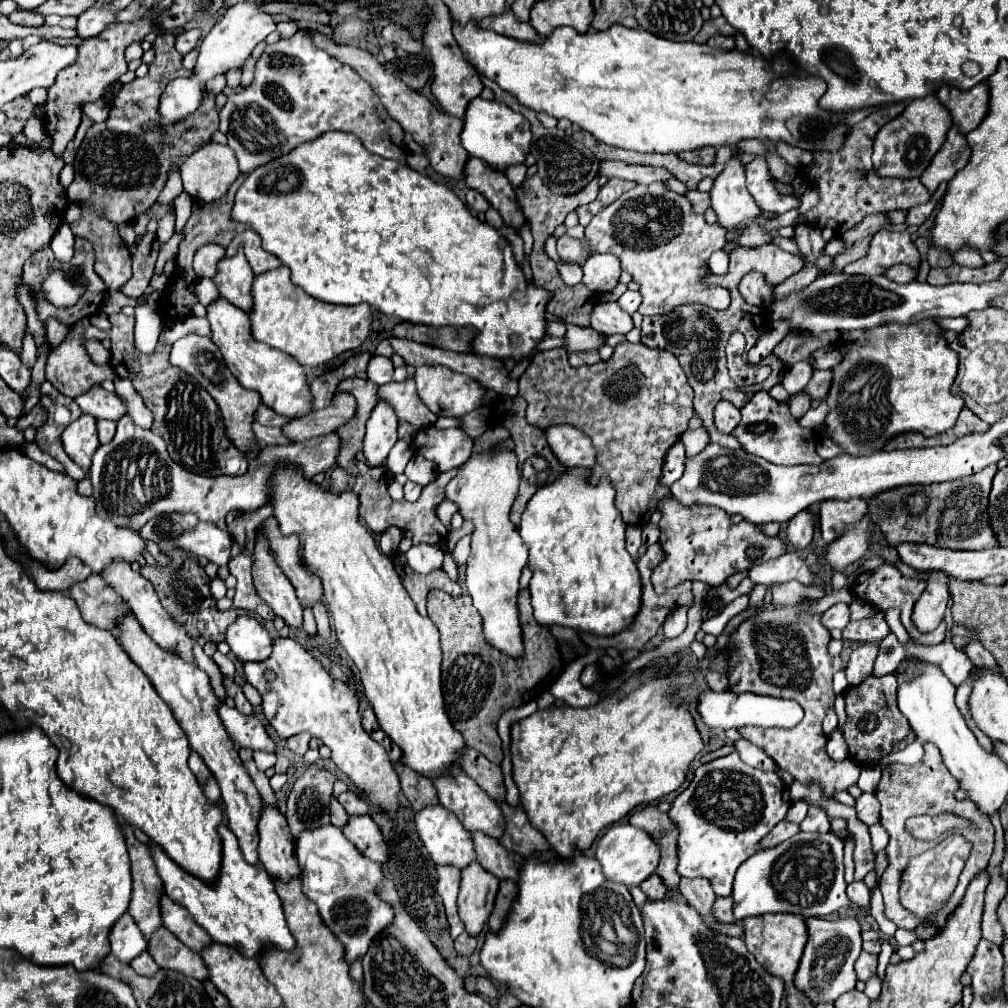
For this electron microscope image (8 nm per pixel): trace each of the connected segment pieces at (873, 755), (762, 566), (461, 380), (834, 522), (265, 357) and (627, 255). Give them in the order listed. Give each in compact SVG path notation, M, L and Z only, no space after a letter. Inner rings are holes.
M893 673L883 677L867 677L863 683L849 687L845 697L845 711L847 711L847 723L845 723L845 741L849 745L851 759L861 767L875 765L883 755L887 755L897 741L903 741L907 733L911 731L905 715L897 709L895 703L895 687L897 679Z
M785 553L773 561L759 563L759 567L751 567L747 571L747 577L755 583L771 585L771 583L785 583L791 579L801 581L803 585L811 585L811 569L805 565L805 561L799 557L799 553Z
M417 367L415 383L421 401L435 413L445 417L463 417L481 405L485 389L447 367Z
M827 499L819 503L819 525L825 543L833 541L843 527L859 521L867 513L867 501L863 499Z
M217 297L211 305L207 305L207 319L211 323L211 339L223 353L225 365L243 387L257 391L267 407L287 417L303 417L313 409L309 385L305 381L305 369L295 363L295 359L291 359L287 353L253 341L251 323L245 311L241 311L227 299Z
M663 183L635 185L591 219L583 239L561 235L557 239L557 253L561 259L577 263L587 259L587 249L617 255L621 265L641 285L641 315L663 315L683 303L705 303L713 309L727 309L729 293L723 287L705 287L701 283L707 275L701 265L713 251L723 249L727 243L725 233L725 227L719 227L719 223L709 225L703 215L693 213L691 203L683 195L669 191ZM647 213L655 213L655 217Z

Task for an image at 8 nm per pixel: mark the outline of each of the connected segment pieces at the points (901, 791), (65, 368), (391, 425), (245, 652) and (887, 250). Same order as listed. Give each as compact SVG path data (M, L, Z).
M925 743L925 755L919 763L915 765L903 765L903 763L891 763L891 765L883 765L883 775L881 781L875 789L875 795L881 803L881 825L889 831L889 845L887 845L887 869L885 869L885 881L881 881L881 893L883 893L883 901L885 901L885 917L891 919L897 927L903 929L915 929L919 923L933 923L935 927L943 927L945 917L949 915L947 911L937 911L935 915L929 915L927 919L911 915L911 911L903 909L903 905L899 903L899 875L903 875L903 867L907 867L909 859L923 853L927 849L927 843L915 841L907 829L905 829L905 819L911 815L919 815L919 813L928 813L928 815L938 815L939 813L957 813L961 817L971 819L977 828L977 831L965 831L965 837L973 843L971 855L967 859L967 863L963 868L963 873L959 877L955 891L951 893L951 905L957 907L955 903L961 901L971 877L979 871L985 869L990 861L994 842L995 831L987 815L983 815L979 809L975 809L973 803L969 803L969 799L965 801L957 801L955 799L955 791L959 789L959 783L955 783L953 775L947 771L939 749L931 743Z
M73 335L69 343L63 341L47 357L47 379L69 397L77 397L105 379L115 379L111 365L95 365L89 359L83 347L83 335Z
M379 401L367 421L367 433L363 439L363 455L369 467L379 467L385 463L391 447L397 441L397 417L391 405Z
M249 615L237 617L237 621L227 627L225 641L231 647L231 653L241 661L263 661L271 655L271 635Z
M877 231L871 239L869 251L865 257L849 263L845 273L859 273L859 275L881 275L887 267L905 263L915 267L921 255L917 247L911 243L911 235L907 231Z

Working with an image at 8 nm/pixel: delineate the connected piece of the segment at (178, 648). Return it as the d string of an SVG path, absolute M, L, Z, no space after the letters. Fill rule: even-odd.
M117 559L117 561L109 563L99 575L123 597L123 601L129 605L129 609L133 611L133 615L137 617L137 621L143 625L145 633L147 633L155 643L159 643L159 645L161 645L163 649L167 649L167 651L179 653L185 661L195 663L193 653L191 653L191 647L193 647L191 637L185 633L185 629L183 629L181 625L177 625L177 623L163 611L163 607L161 607L161 603L159 603L159 597L157 597L157 593L155 593L155 589L153 589L153 585L151 585L145 577L141 577L139 571L133 571L133 567L131 567L129 563Z

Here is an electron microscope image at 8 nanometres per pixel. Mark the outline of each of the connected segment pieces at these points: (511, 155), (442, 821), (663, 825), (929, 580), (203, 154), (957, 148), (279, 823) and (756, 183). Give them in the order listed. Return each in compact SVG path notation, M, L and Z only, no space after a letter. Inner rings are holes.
M477 97L471 101L471 105L467 105L463 121L465 123L461 131L461 143L469 155L483 159L499 171L505 171L505 167L525 161L525 153L531 145L532 132L529 121L523 115L515 113L503 103L485 101Z
M441 803L417 811L415 827L423 845L427 847L427 853L437 865L449 863L463 869L475 859L469 833Z
M653 805L645 807L643 811L637 811L629 819L631 825L647 831L655 843L659 843L661 849L661 861L657 867L657 875L663 879L665 887L669 891L679 891L679 875L675 871L677 867L677 829L669 821L667 813L659 813Z
M903 562L893 563L905 577L923 579L927 583L921 599L913 609L913 623L919 631L933 631L943 619L949 599L949 575L943 571L915 571Z
M209 143L181 165L183 189L205 203L227 195L233 181L241 175L237 159L227 145Z
M951 127L947 131L947 139L943 143L943 147L935 153L935 157L931 159L927 171L923 171L923 175L919 177L921 183L935 193L935 189L939 187L939 183L949 181L961 167L967 165L969 161L969 147L965 141L965 135L959 133L957 127Z
M263 803L263 815L259 817L259 861L275 879L289 881L301 873L287 819L275 805L267 803Z
M765 157L753 159L747 167L747 191L753 195L753 199L759 203L759 207L765 213L785 213L791 207L797 205L795 197L791 195L781 195L773 183L771 183L771 173L765 163Z

